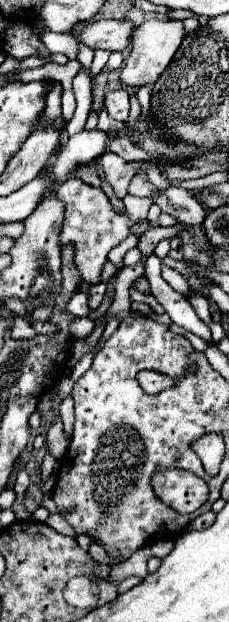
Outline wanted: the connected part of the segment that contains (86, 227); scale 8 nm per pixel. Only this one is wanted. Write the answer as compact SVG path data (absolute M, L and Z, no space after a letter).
M70 177L66 183L58 185L56 195L58 195L58 199L62 199L66 203L66 219L64 219L64 227L60 233L60 243L76 245L76 267L88 285L96 285L96 283L100 283L100 275L102 275L104 263L108 261L110 249L120 245L130 235L130 227L136 221L142 221L146 217L152 201L126 195L124 205L126 205L128 215L118 215L112 209L110 199L106 197L106 193L102 189L94 189L76 177Z

